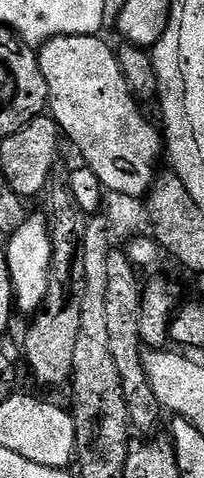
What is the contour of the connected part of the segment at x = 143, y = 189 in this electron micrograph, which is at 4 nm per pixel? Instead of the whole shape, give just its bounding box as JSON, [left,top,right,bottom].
[37,36,164,199]

